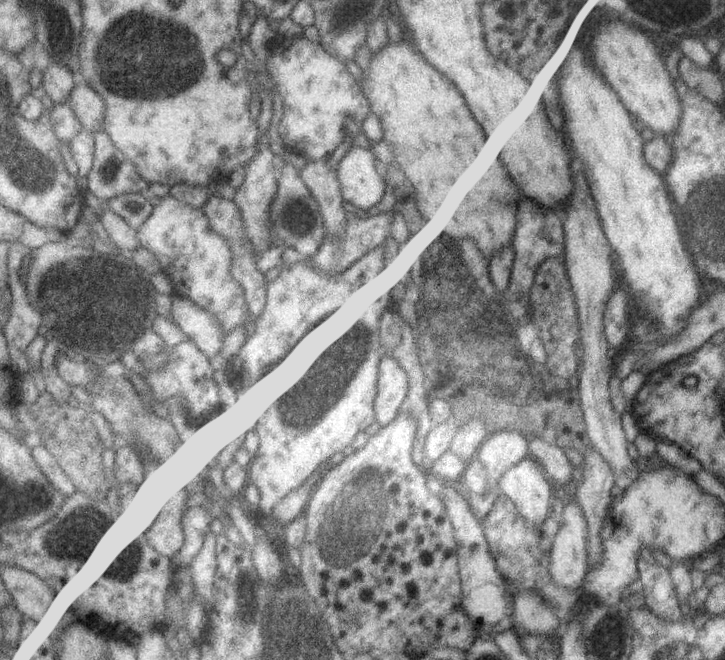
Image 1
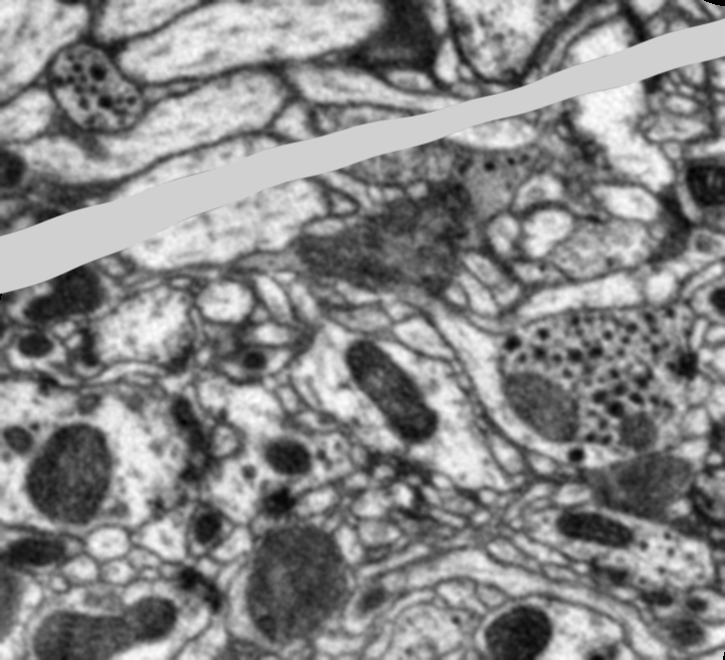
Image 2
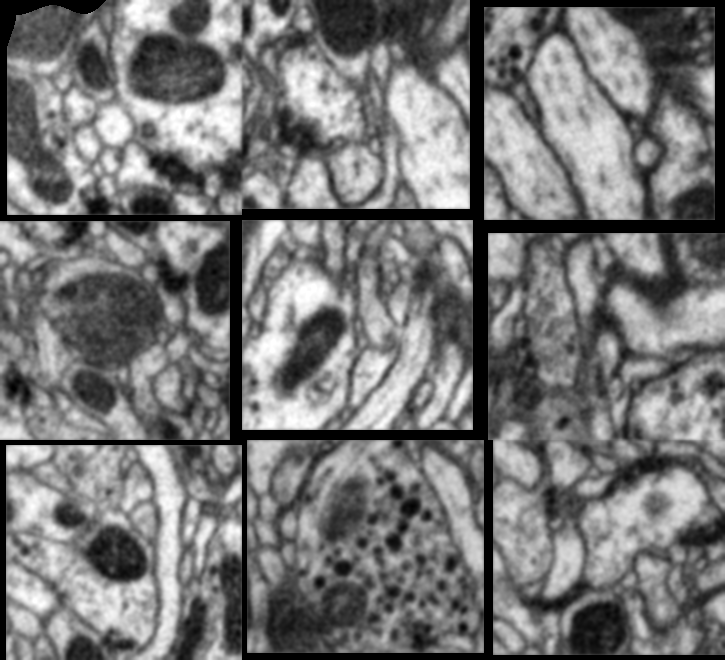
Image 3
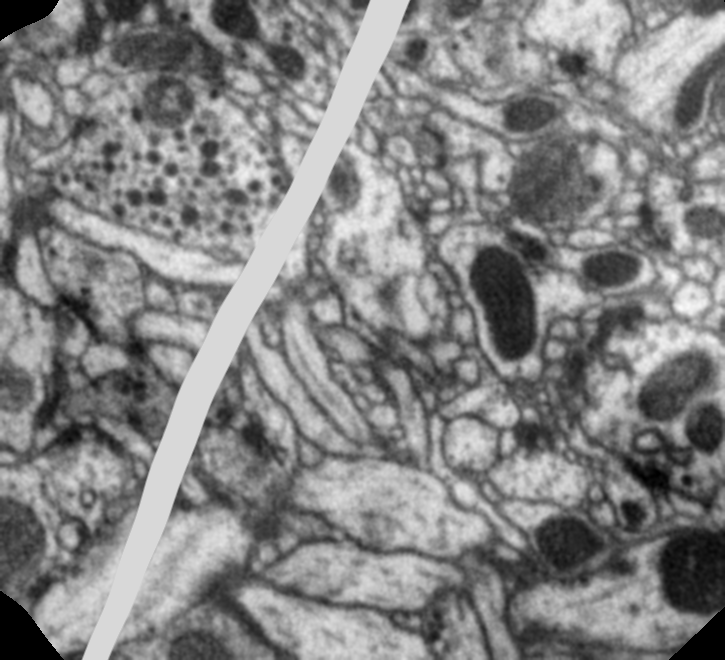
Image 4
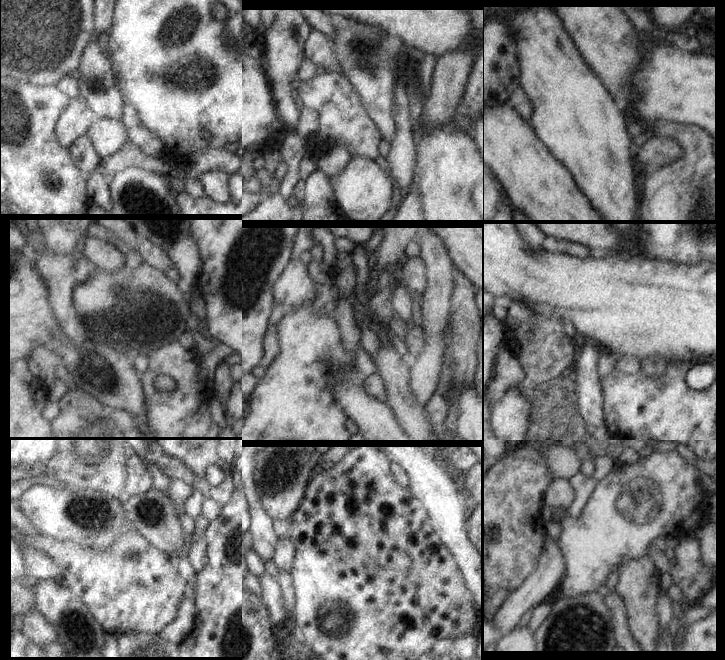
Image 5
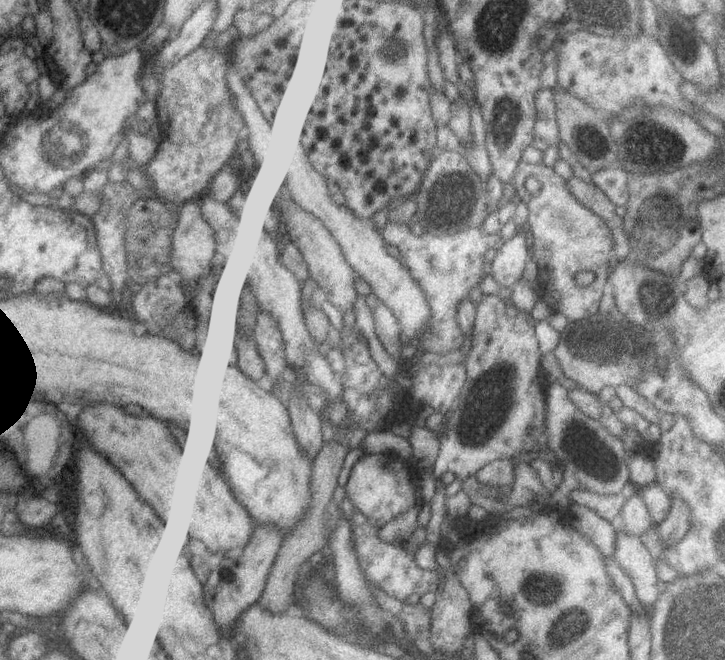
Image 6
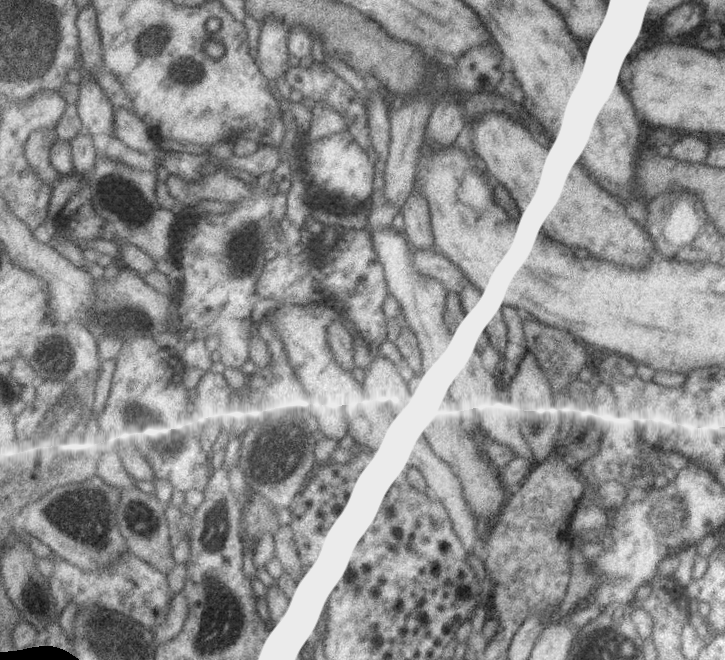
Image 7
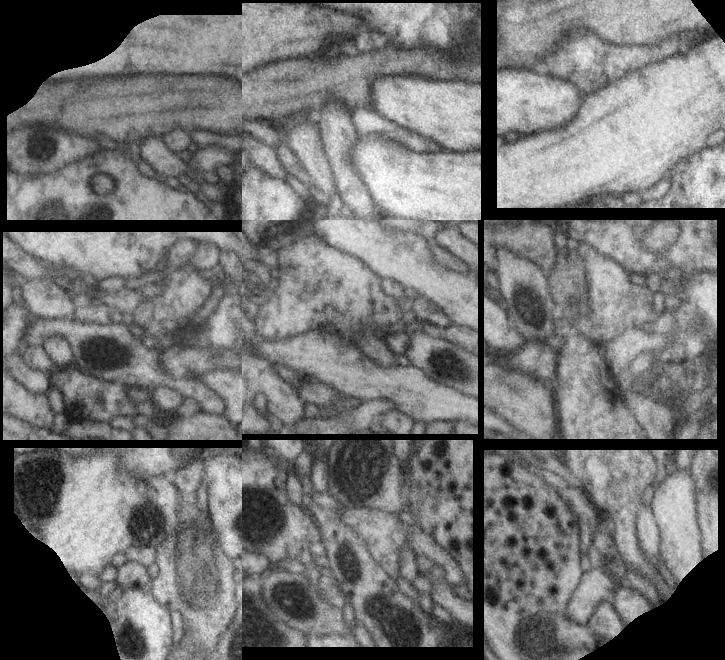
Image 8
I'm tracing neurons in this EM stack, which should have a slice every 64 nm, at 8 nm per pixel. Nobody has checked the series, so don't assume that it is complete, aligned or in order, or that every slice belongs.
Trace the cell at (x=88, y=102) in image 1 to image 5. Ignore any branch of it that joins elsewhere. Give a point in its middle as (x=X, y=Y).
(x=109, y=136)

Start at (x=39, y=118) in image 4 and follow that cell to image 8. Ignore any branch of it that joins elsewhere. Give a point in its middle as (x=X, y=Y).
(x=634, y=608)

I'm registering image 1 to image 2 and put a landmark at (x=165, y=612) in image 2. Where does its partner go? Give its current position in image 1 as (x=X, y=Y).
(x=42, y=185)

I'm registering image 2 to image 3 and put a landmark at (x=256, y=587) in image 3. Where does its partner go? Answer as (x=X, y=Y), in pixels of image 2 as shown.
(x=600, y=512)

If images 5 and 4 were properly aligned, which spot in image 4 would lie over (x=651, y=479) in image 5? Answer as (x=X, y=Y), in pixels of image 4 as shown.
(x=19, y=412)

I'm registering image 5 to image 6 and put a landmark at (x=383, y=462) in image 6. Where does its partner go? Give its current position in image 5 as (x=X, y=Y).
(x=355, y=212)

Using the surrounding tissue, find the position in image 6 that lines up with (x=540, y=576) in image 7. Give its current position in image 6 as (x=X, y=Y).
(x=188, y=83)

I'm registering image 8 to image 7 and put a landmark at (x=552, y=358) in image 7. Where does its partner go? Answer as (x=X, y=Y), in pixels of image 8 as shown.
(x=523, y=246)

